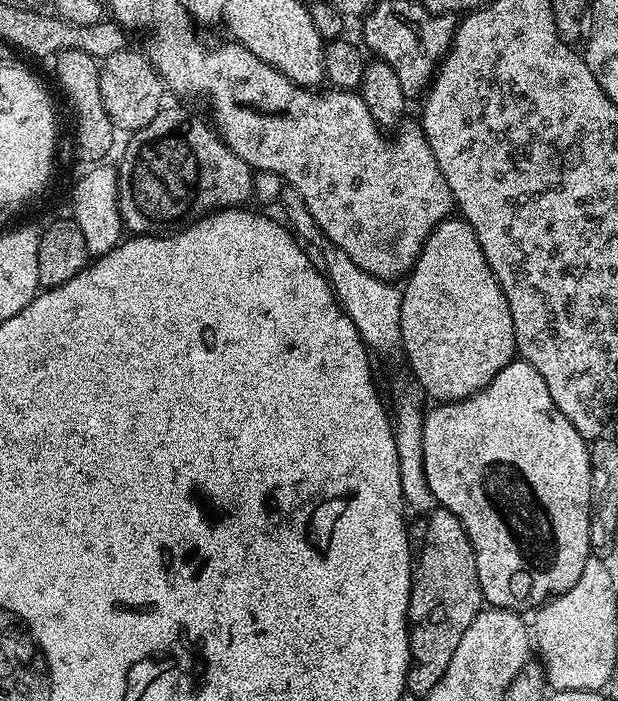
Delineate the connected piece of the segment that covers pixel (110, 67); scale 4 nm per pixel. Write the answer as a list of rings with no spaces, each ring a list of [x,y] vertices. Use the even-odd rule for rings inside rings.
[[[123,50],[110,54],[100,64],[100,89],[106,114],[117,129],[125,128],[125,133],[128,134],[150,123],[160,113],[165,103],[164,96],[166,97],[166,85],[152,67],[147,55],[143,51],[130,51]]]

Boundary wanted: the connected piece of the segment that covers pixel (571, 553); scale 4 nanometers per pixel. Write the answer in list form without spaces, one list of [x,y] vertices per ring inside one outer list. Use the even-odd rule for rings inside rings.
[[[516,358],[511,364],[507,364],[493,378],[492,383],[487,384],[481,392],[476,392],[465,400],[440,402],[432,407],[436,408],[427,409],[422,430],[426,482],[430,482],[430,490],[434,494],[437,505],[450,510],[450,514],[457,516],[470,538],[474,558],[478,562],[478,582],[482,586],[485,605],[509,610],[525,610],[524,608],[536,610],[553,597],[558,597],[570,590],[578,582],[592,547],[590,542],[590,518],[592,517],[590,458],[586,441],[578,434],[578,430],[574,430],[570,418],[566,418],[566,414],[562,414],[562,410],[554,406],[550,398],[550,390],[546,390],[546,382],[542,382],[542,374],[538,374],[538,370],[534,370],[534,366],[530,366],[525,360]]]

